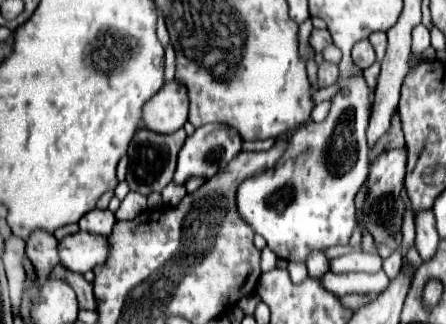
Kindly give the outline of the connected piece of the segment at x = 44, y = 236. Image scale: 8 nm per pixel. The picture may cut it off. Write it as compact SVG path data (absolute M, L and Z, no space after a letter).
M34 231L26 241L26 255L36 267L36 287L40 289L48 277L50 267L60 263L58 259L58 241L46 231Z

